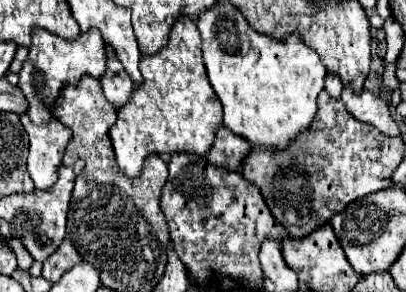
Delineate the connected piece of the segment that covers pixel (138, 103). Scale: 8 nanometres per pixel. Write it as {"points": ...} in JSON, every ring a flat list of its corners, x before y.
{"points":[[189,16,177,18,169,32,169,42,163,46,157,54,151,56,141,56,141,74,143,82,133,86,131,98,127,104,117,108,117,122,109,130,109,138,113,142,117,166,121,168,123,174,127,176,139,176,143,160,149,154,173,154,173,152,191,152,197,156,205,156,211,150,215,130,221,124,221,104,215,92,211,92,211,86,207,84,207,74,203,68,203,56,201,56,201,36,195,26,195,20]]}

